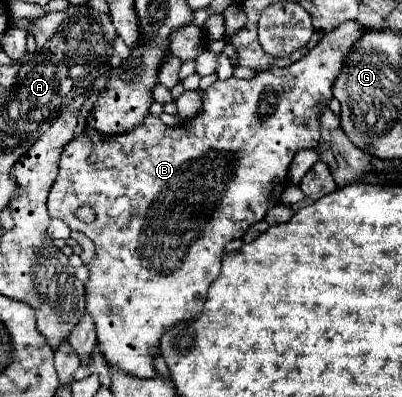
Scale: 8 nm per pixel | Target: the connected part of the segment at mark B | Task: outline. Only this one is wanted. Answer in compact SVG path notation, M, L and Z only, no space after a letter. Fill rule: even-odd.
M346 21L342 25L338 25L334 31L330 31L326 37L322 37L322 41L302 59L298 59L294 65L290 65L288 69L270 69L270 71L260 71L256 73L252 79L224 79L224 81L216 81L214 85L210 85L206 89L204 95L204 109L200 115L196 115L194 119L186 121L186 125L180 127L168 127L168 137L166 137L166 125L160 121L160 117L156 115L146 115L146 119L142 121L142 125L138 125L132 131L126 133L118 133L118 135L102 135L100 131L84 125L84 129L64 147L64 153L60 157L60 171L58 177L50 189L48 195L48 213L50 217L62 219L72 231L82 231L86 237L90 237L96 245L96 259L88 265L90 269L90 281L86 283L86 309L90 313L94 313L94 321L96 321L96 337L100 341L100 349L104 353L104 359L110 365L118 365L120 369L124 369L126 373L134 373L138 377L152 377L154 375L154 363L152 363L152 355L158 353L158 341L162 337L162 333L170 327L176 325L178 321L184 319L192 319L198 313L202 313L204 301L206 301L206 291L210 287L210 283L220 275L220 261L224 255L224 247L226 243L230 243L232 239L238 239L246 233L246 229L250 225L254 225L256 221L262 221L266 211L274 205L278 205L280 195L288 183L288 167L294 159L294 153L302 147L316 147L320 141L320 113L328 107L328 101L334 97L332 95L332 85L336 81L336 77L342 73L342 65L344 65L344 55L350 53L354 49L354 43L360 41L364 25L360 21ZM188 191L194 193L194 203L190 205L188 199L180 199L182 195L188 195ZM80 207L92 207L96 213L96 219L92 223L82 223L76 217L76 211Z

